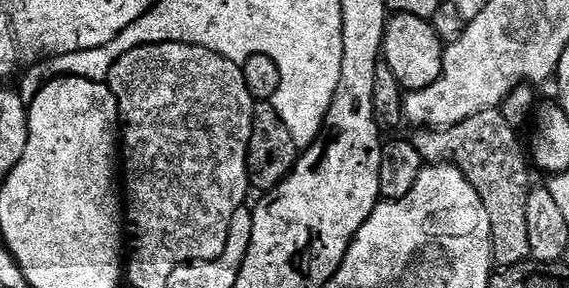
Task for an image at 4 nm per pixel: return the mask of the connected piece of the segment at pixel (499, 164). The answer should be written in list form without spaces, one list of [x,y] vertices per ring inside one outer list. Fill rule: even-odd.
[[[501,109],[468,116],[468,120],[455,126],[418,128],[413,132],[412,141],[423,163],[438,164],[443,159],[452,160],[453,165],[462,169],[466,178],[480,192],[484,206],[488,208],[488,220],[492,220],[495,267],[505,268],[527,261],[530,258],[528,196],[532,189],[530,174],[526,171],[528,154],[525,149],[522,151],[518,143],[519,131],[508,124]]]

